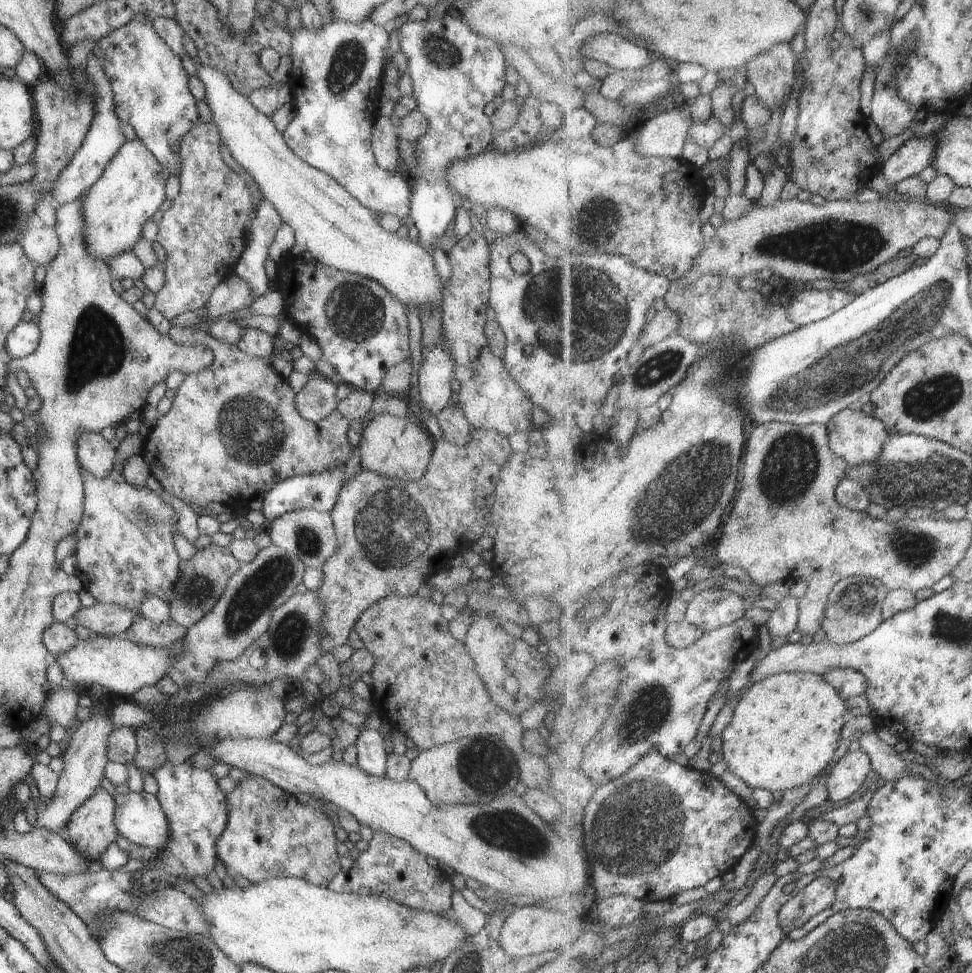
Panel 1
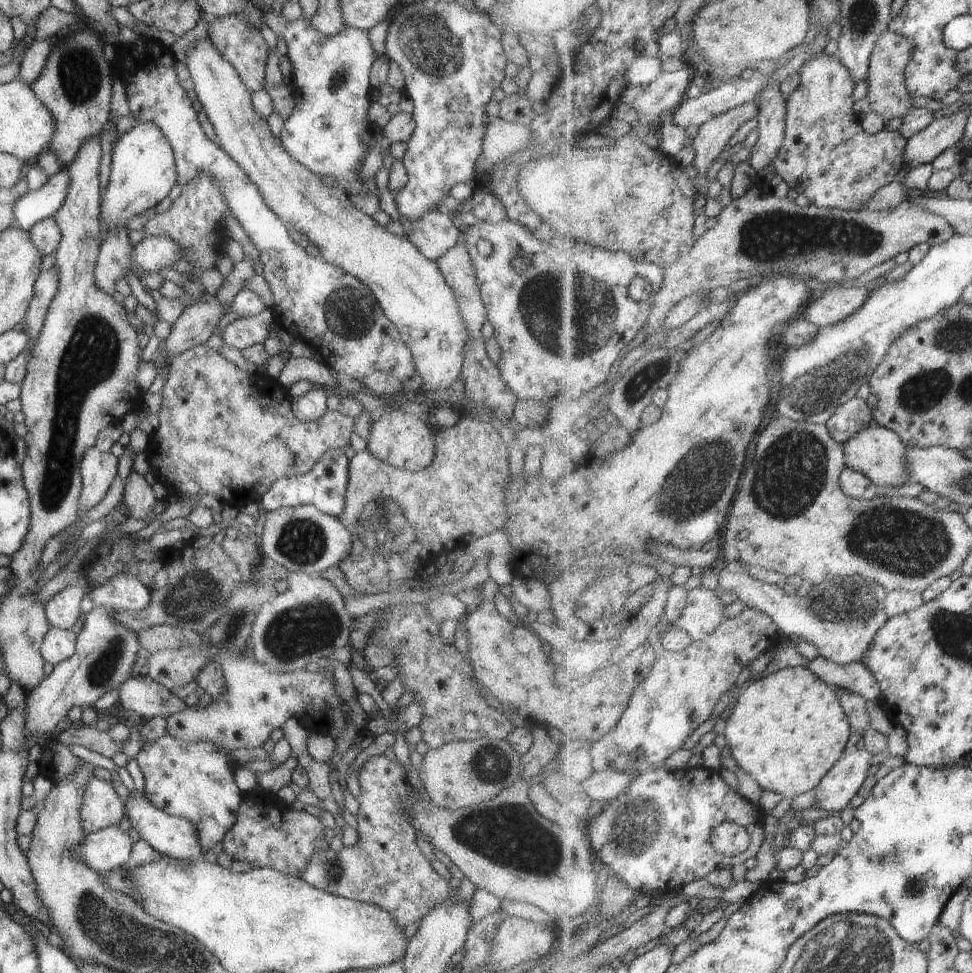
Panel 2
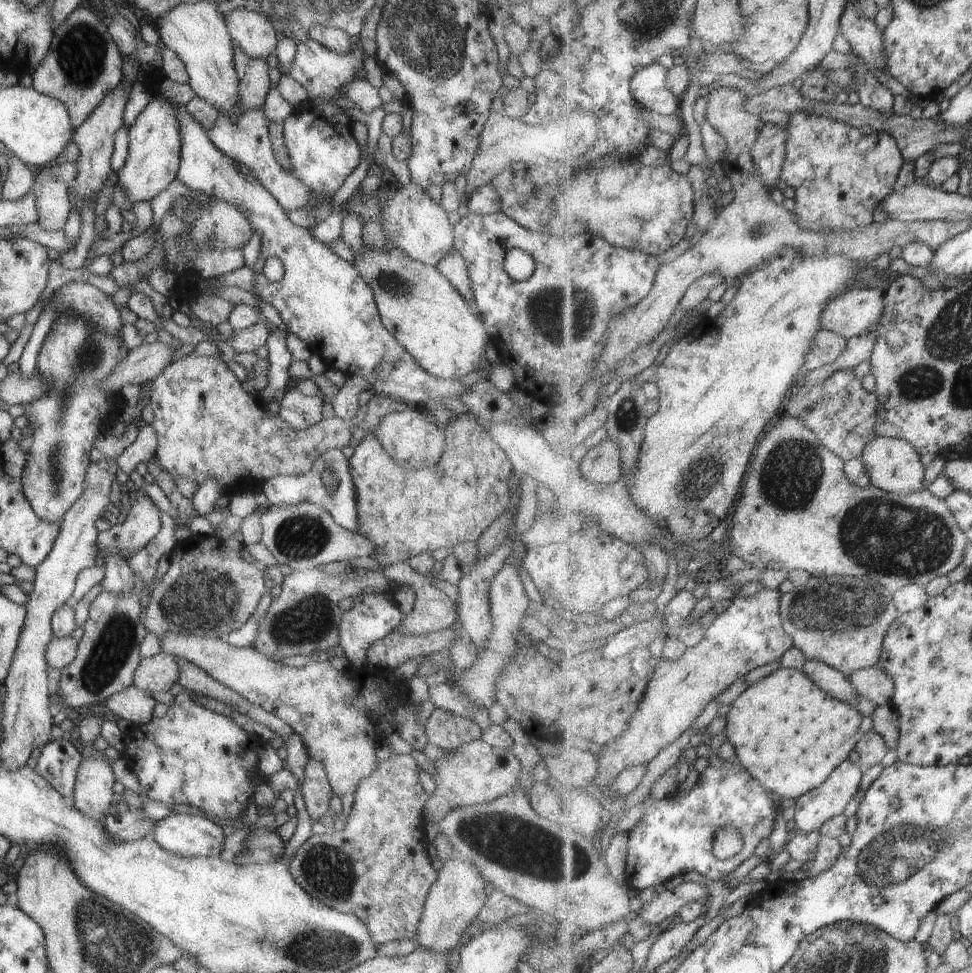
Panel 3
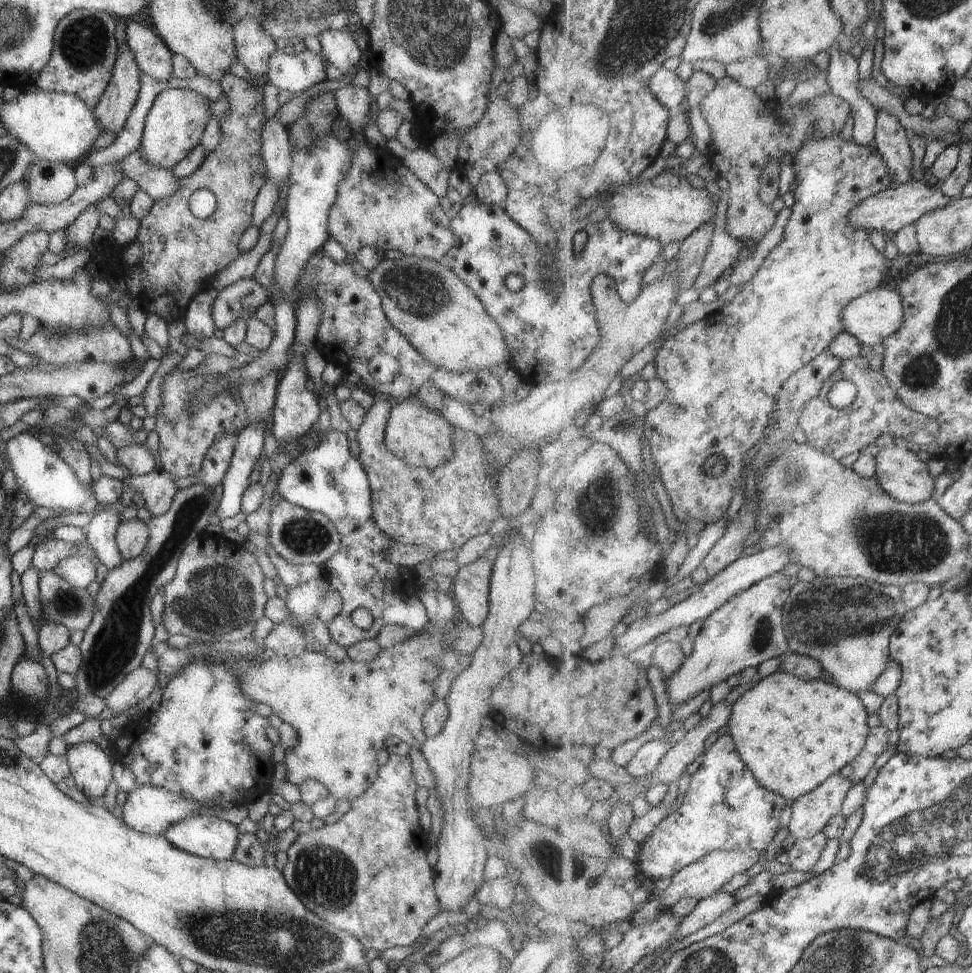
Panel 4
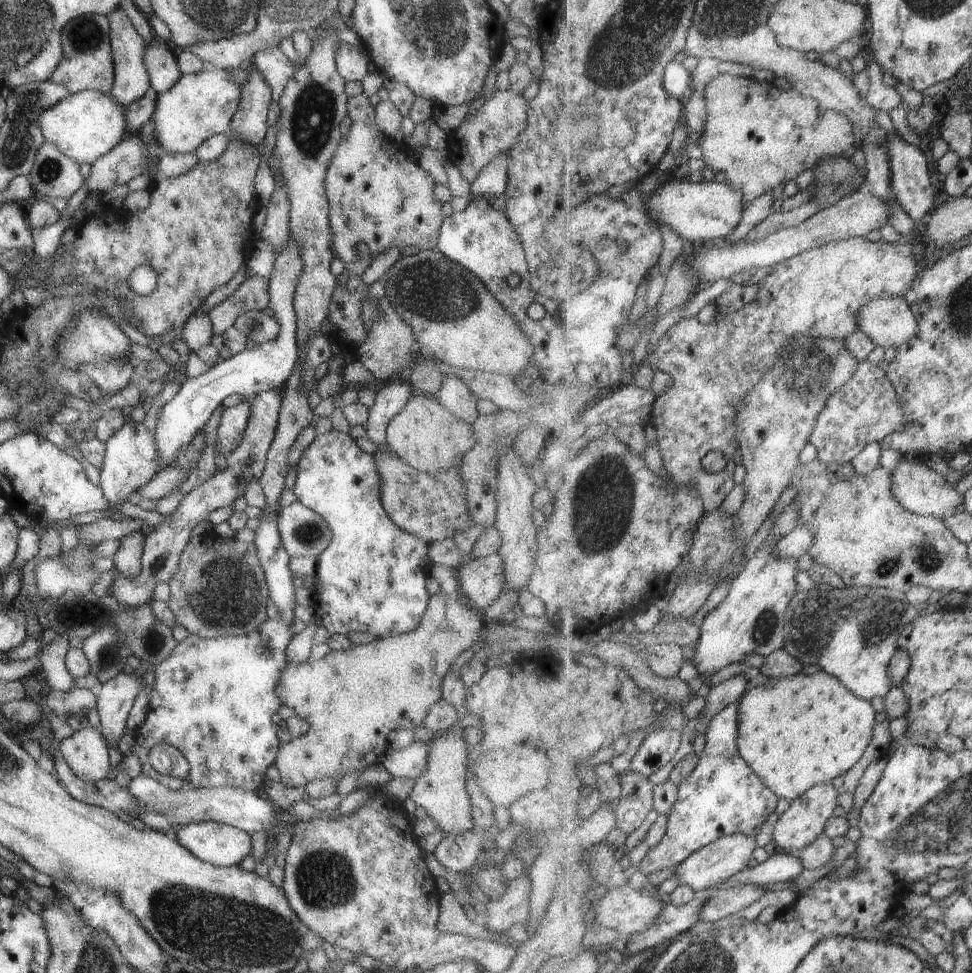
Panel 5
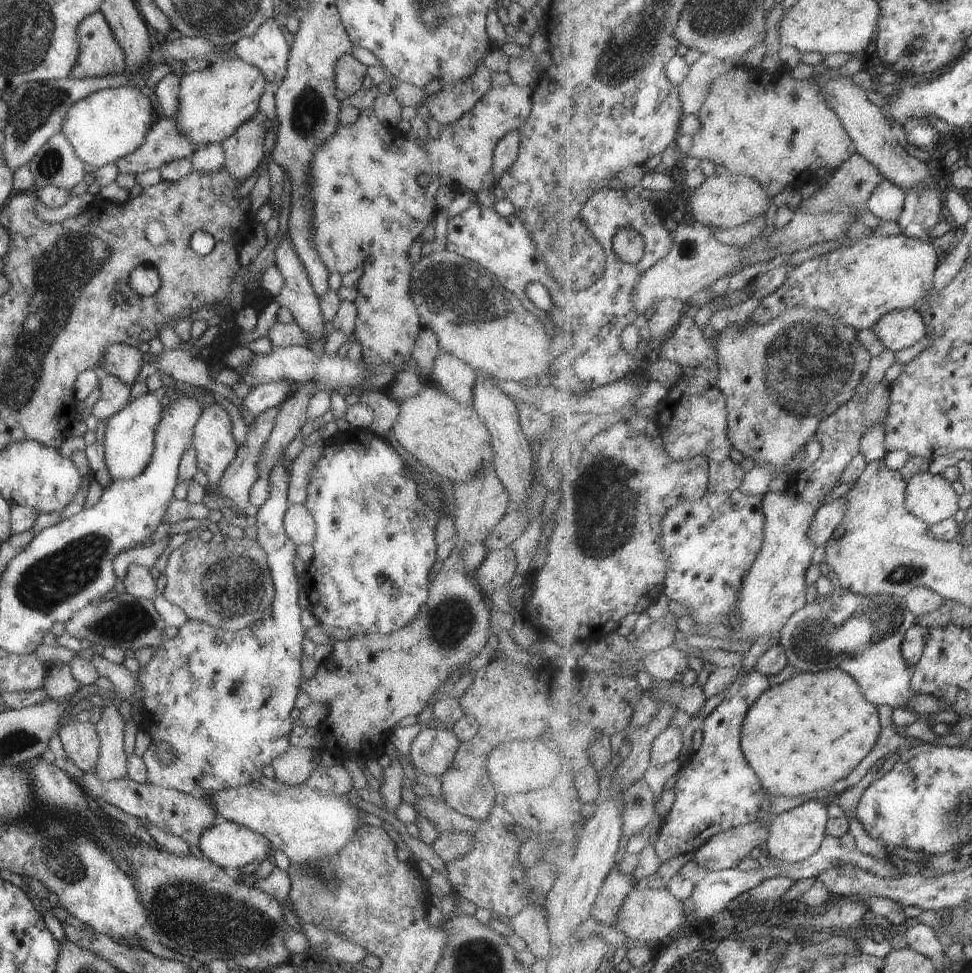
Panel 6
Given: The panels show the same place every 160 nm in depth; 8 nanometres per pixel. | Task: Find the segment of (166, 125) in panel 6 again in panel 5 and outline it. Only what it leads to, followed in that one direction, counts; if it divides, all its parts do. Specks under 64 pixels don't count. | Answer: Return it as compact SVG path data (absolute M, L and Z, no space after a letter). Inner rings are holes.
M154 132L149 143L141 140L139 133L126 135L105 154L98 156L90 164L89 175L84 177L84 185L90 193L110 191L117 185L128 185L133 177L146 172L153 155L161 156L160 146L154 140Z

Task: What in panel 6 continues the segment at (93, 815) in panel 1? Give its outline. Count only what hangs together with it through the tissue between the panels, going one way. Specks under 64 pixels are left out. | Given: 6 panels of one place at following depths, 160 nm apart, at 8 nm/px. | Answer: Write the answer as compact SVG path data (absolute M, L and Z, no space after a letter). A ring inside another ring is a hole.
M69 719L60 727L57 736L68 759L83 773L91 773L100 746L95 726L88 721L73 722Z

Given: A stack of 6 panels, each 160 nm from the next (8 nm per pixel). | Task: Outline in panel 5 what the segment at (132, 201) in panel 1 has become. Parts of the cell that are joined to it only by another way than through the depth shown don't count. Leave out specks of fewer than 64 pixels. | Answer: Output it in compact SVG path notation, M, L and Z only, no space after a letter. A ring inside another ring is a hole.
M226 69L181 75L169 90L158 94L154 100L152 112L154 140L160 146L161 154L193 153L207 137L219 133L225 134L239 97L240 85L234 82Z

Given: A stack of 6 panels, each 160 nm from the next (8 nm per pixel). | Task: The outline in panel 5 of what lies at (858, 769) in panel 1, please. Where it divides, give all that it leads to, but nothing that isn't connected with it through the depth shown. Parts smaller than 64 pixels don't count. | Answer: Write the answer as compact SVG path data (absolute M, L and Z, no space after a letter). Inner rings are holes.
M823 783L810 788L792 801L790 807L779 817L773 828L771 836L774 846L780 852L791 853L813 844L819 835L824 834L824 828L828 820L833 817L833 812L837 808L837 800L843 791L842 788L833 786L832 783Z

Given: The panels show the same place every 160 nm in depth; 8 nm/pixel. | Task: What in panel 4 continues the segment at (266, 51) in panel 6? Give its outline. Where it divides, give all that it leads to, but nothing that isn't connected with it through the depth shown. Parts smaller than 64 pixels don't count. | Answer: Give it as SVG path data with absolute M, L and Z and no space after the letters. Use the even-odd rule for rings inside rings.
M308 49L288 54L275 51L268 60L267 83L286 85L292 88L310 87L323 81L327 61L320 54Z

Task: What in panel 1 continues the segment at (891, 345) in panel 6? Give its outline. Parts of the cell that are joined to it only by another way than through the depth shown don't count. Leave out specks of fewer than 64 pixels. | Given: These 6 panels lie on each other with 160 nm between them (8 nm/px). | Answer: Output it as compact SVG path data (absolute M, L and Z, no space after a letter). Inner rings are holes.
M799 286L787 308L788 315L798 327L802 327L835 314L851 304L855 297L856 294L845 289L816 290Z

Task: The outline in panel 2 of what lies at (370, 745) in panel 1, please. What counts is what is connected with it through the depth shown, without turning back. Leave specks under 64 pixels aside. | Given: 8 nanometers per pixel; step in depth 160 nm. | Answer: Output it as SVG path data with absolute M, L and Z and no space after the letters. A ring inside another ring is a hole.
M371 755L363 762L356 776L360 791L355 797L359 804L355 844L349 848L343 847L339 852L334 852L328 847L315 851L308 858L305 870L299 878L319 890L377 905L392 916L396 926L404 929L447 899L451 894L451 883L431 869L429 861L421 855L415 843L414 828L404 819L404 812L408 809L408 794L413 788L407 782L405 770L397 760L389 760L383 755Z

